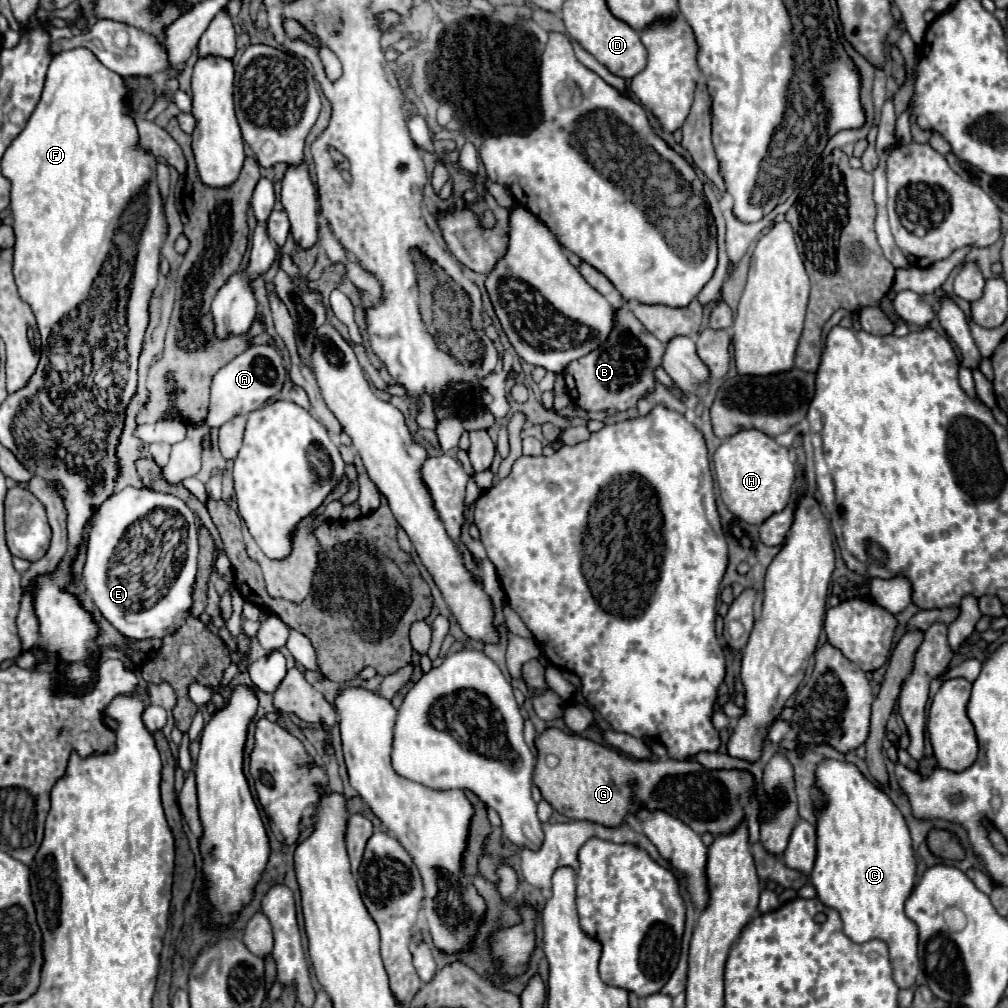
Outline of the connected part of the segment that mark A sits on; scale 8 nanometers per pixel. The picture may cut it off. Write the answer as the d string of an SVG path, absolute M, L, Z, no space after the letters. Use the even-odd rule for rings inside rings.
M250 346L246 352L236 356L230 364L216 372L210 388L210 406L206 424L210 428L220 428L224 422L240 414L250 414L260 408L272 396L282 390L286 380L286 370L282 364L282 354L274 346Z

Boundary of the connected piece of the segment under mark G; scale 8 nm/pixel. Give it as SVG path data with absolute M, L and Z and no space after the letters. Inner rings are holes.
M546 728L536 736L534 744L538 756L532 782L540 788L542 798L550 802L554 810L572 820L616 826L628 814L634 814L638 806L646 806L684 820L698 834L710 832L712 836L718 836L732 832L744 820L744 806L754 790L754 780L748 772L712 772L702 764L688 760L632 760L592 740L566 734L560 728ZM548 754L558 758L556 768L546 764Z

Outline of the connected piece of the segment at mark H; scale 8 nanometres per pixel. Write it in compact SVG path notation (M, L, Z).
M740 430L720 444L714 452L714 470L726 508L748 524L762 524L768 516L782 512L792 498L796 480L792 454L760 430Z

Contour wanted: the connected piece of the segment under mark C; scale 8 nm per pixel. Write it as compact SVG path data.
M822 760L818 766L816 766L816 788L824 794L826 798L826 806L822 806L820 810L816 810L816 862L814 862L814 868L810 872L810 878L812 878L812 884L818 892L818 898L828 904L830 908L838 910L842 922L844 922L844 932L850 940L854 942L868 942L868 940L884 940L890 948L890 962L892 962L892 968L894 968L894 980L900 988L912 988L916 984L916 976L918 976L918 970L920 970L920 960L918 960L918 928L916 924L904 914L904 902L906 898L910 896L912 888L914 888L914 882L916 882L916 858L914 858L914 850L912 850L912 840L910 840L910 832L908 832L908 826L906 826L906 820L904 816L900 814L900 810L896 808L896 804L888 798L888 794L872 784L870 780L864 778L864 774L858 770L856 764L850 764L850 762L840 762L840 760Z

